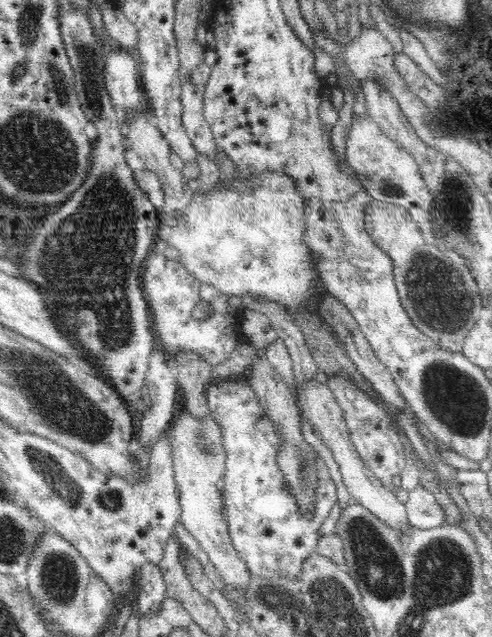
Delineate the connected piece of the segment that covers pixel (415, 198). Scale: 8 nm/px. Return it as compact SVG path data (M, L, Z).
M370 116L353 117L346 136L346 161L356 172L357 179L368 195L384 204L403 207L416 221L426 242L435 244L431 222L433 199L420 174L417 161L396 142L392 141Z

